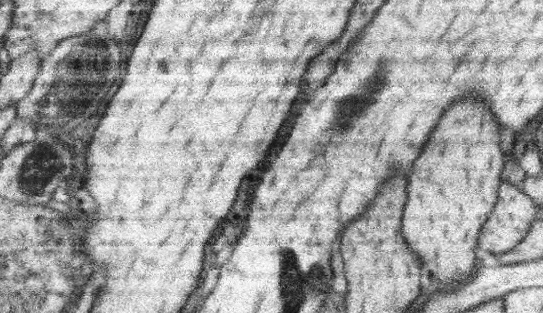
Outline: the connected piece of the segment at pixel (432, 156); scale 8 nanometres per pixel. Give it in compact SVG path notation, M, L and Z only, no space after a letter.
M474 98L458 100L456 106L444 116L438 130L434 132L434 138L426 146L422 158L416 162L416 168L410 178L410 202L406 206L404 220L404 233L409 245L422 256L423 262L432 272L432 277L442 282L441 286L455 287L472 279L474 274L474 248L479 246L478 236L484 228L489 214L493 212L500 195L501 174L505 161L509 154L502 153L500 149L500 128L494 120L494 116L482 108L480 100L474 102Z

